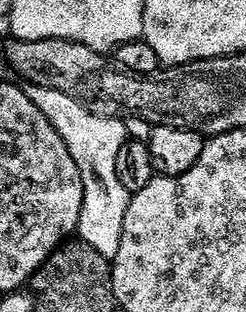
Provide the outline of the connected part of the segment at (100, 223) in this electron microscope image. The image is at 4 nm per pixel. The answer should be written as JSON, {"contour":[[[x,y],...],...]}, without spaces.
{"contour":[[[29,86],[27,92],[30,101],[34,101],[38,109],[42,109],[42,113],[54,125],[62,141],[66,141],[70,157],[74,157],[78,165],[78,173],[84,186],[79,238],[90,248],[97,250],[102,257],[108,260],[115,259],[118,245],[122,245],[122,225],[126,221],[126,209],[130,198],[122,181],[118,181],[116,172],[118,149],[122,149],[122,145],[129,140],[125,120],[98,117],[82,105],[78,105],[78,101],[66,97],[66,93],[58,93],[54,89]]]}

